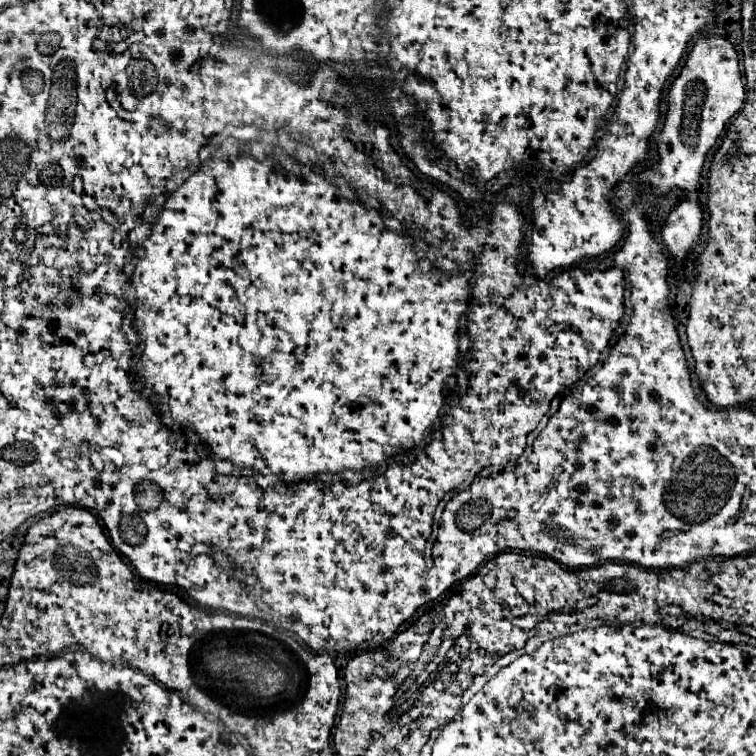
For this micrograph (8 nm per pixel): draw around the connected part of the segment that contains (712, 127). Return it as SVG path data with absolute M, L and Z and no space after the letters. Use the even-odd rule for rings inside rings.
M698 37L668 93L668 113L658 141L660 161L644 169L638 179L648 179L660 191L698 185L708 151L716 145L728 119L742 109L744 99L738 55L732 43L726 37Z

